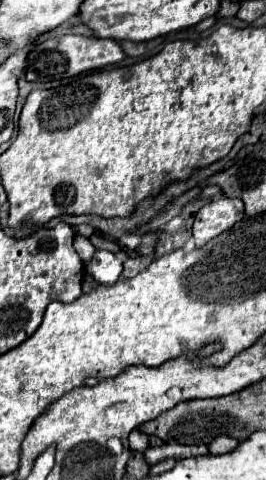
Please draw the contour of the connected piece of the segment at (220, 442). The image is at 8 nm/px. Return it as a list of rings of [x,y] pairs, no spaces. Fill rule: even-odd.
[[[218,435],[210,445],[208,445],[208,453],[210,455],[222,455],[222,453],[228,453],[232,449],[236,449],[238,441],[228,437],[228,435]]]

